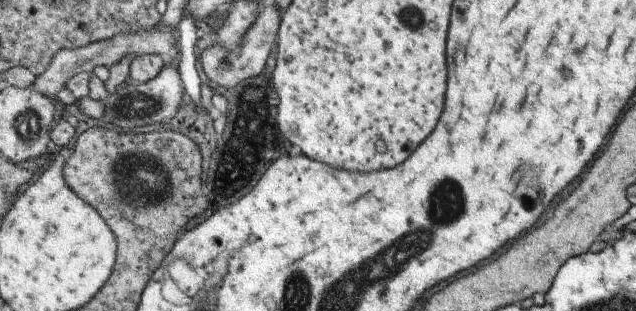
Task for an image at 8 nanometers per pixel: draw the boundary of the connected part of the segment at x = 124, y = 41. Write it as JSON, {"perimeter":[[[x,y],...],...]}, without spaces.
{"perimeter":[[[164,29],[132,31],[130,34],[116,34],[110,40],[102,40],[102,42],[92,42],[84,48],[62,49],[58,51],[51,60],[50,66],[46,72],[35,77],[32,88],[42,94],[54,98],[55,95],[66,88],[66,82],[72,80],[74,76],[80,73],[89,73],[96,66],[110,67],[124,58],[124,56],[142,56],[143,54],[161,55],[171,61],[176,61],[178,56],[178,40],[174,38],[174,32]]]}

